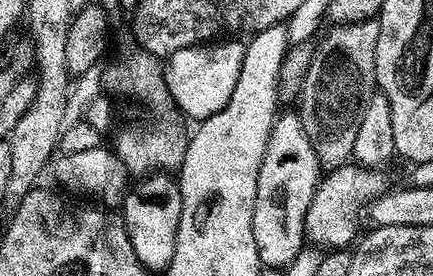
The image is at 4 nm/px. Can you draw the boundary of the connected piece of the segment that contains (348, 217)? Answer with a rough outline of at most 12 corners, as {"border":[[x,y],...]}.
{"border":[[350,161],[320,180],[306,238],[356,240],[357,215],[385,193],[376,166]]}

